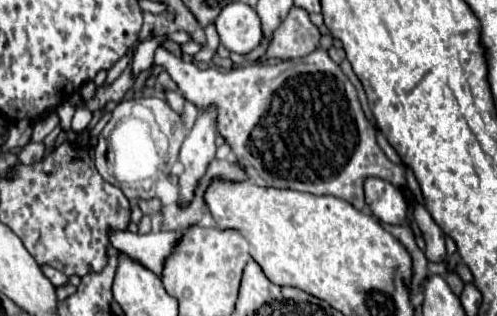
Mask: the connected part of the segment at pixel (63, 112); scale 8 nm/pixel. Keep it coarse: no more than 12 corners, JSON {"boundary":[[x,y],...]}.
{"boundary":[[62,103],[56,113],[62,119],[62,129],[70,127],[76,105]]}

